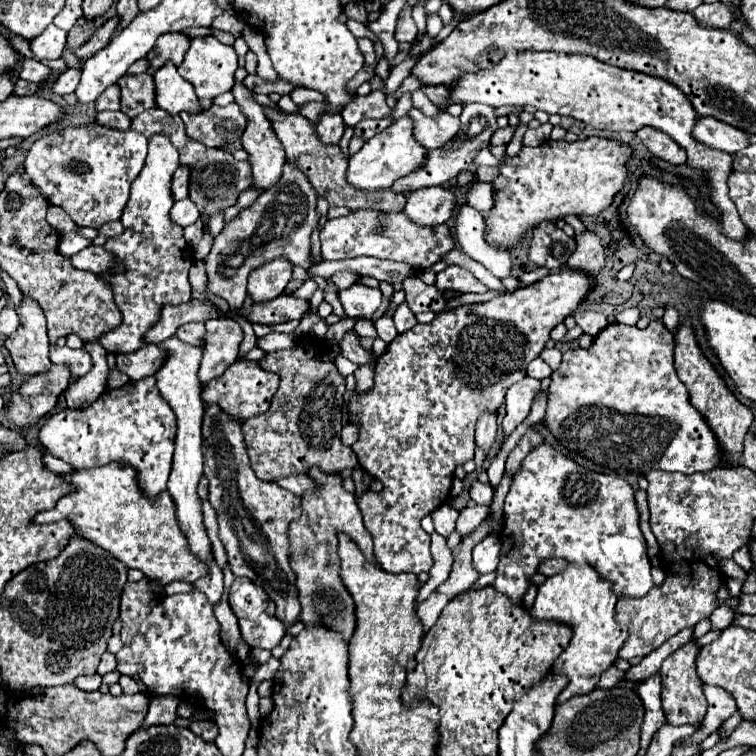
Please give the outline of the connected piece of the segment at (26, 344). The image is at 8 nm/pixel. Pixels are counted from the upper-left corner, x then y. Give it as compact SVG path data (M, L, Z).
M22 298L22 306L16 308L20 316L18 330L6 338L4 346L10 352L14 366L24 376L36 376L50 370L46 318L34 300Z

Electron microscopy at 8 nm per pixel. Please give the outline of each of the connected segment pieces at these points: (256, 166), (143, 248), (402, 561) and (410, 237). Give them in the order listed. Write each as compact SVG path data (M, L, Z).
M238 82L238 84L234 84L232 92L234 92L234 98L236 98L236 102L240 104L242 112L244 112L246 118L248 118L248 126L246 126L244 136L242 136L242 146L244 146L244 150L248 152L248 162L250 162L250 166L252 166L252 180L254 180L252 186L254 186L258 192L264 192L264 190L272 188L274 184L278 184L278 178L282 176L282 168L284 168L284 164L286 164L284 148L282 148L280 140L274 136L274 130L272 130L270 122L266 120L266 116L264 116L264 112L262 112L262 106L252 100L250 90L248 90L242 82Z
M152 136L148 140L146 164L132 184L130 200L120 218L124 232L108 238L104 244L106 252L124 264L124 272L100 274L100 278L112 288L116 306L122 312L122 324L96 340L108 352L134 352L146 346L144 334L158 322L160 310L166 304L182 304L192 298L188 284L188 270L194 262L192 248L184 240L184 228L170 220L170 208L174 204L170 196L170 180L178 166L178 150L170 140L166 140L166 136Z
M560 268L558 272L550 272L546 278L534 282L532 286L526 286L526 288L518 288L506 296L500 296L500 298L494 298L490 302L482 302L482 304L468 304L468 306L460 306L460 308L454 308L454 310L444 310L440 312L432 324L416 324L412 330L404 332L404 334L398 334L388 350L378 356L376 360L376 370L374 370L374 388L368 390L368 392L362 392L360 396L352 396L350 398L350 404L348 404L348 420L352 424L358 426L358 440L356 444L352 446L352 450L356 452L358 456L358 462L360 462L360 468L370 474L374 480L380 480L384 484L382 492L372 492L368 490L366 494L362 494L356 504L364 516L364 524L366 528L370 530L372 538L374 538L374 554L376 554L376 560L380 564L382 570L386 572L414 572L414 574L420 574L420 572L428 572L430 566L432 566L432 556L430 556L430 534L426 534L420 526L420 520L430 514L432 510L436 510L438 506L446 504L446 500L450 498L450 490L452 490L452 480L454 480L454 470L456 466L462 466L464 462L472 460L474 458L474 430L476 430L476 422L482 414L492 414L492 412L498 412L502 402L504 402L504 396L506 396L506 390L522 380L526 376L526 366L530 364L530 360L534 360L542 350L544 350L544 344L548 342L550 338L550 330L560 324L566 316L570 316L576 306L580 304L580 300L586 296L586 292L592 288L592 282L588 280L588 276L582 276L582 272L570 272L570 268Z
M358 210L358 212L350 212L344 218L328 220L320 230L320 242L322 242L322 258L326 260L374 256L374 258L406 262L416 272L430 268L454 246L446 224L440 224L436 228L422 228L418 224L410 224L410 220L402 216L402 212L384 214L384 212L370 212L370 210Z

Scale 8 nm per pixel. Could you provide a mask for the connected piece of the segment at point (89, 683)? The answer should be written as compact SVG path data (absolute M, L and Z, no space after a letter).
M92 674L92 676L78 676L72 684L74 684L76 688L84 690L84 692L98 690L98 686L100 686L100 676L98 676L98 674Z

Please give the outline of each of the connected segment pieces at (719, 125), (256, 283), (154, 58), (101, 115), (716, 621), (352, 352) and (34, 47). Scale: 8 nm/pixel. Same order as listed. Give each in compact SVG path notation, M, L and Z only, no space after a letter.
M700 116L696 120L692 136L700 144L706 144L716 150L724 150L728 154L736 154L738 150L746 148L746 144L748 144L748 136L742 130L738 130L722 120L714 120L710 116Z
M286 258L258 266L248 278L248 296L254 304L278 298L292 278L292 264Z
M166 34L166 36L160 36L156 40L156 46L146 56L146 60L150 62L148 74L152 76L166 62L174 62L176 66L180 66L182 60L184 60L184 54L188 50L188 46L190 46L190 38L184 36L184 34Z
M102 110L96 114L96 122L106 126L106 128L116 128L116 130L128 130L130 128L130 118L124 116L124 112L116 110Z
M722 604L722 606L717 607L710 616L712 622L711 630L722 631L726 629L731 624L733 617L734 614L732 614L728 605Z
M350 332L344 336L344 340L340 340L340 352L344 358L352 360L354 364L372 364L372 354L368 354L360 346L356 332Z
M50 24L40 36L30 40L30 50L36 60L58 60L62 58L68 32Z

